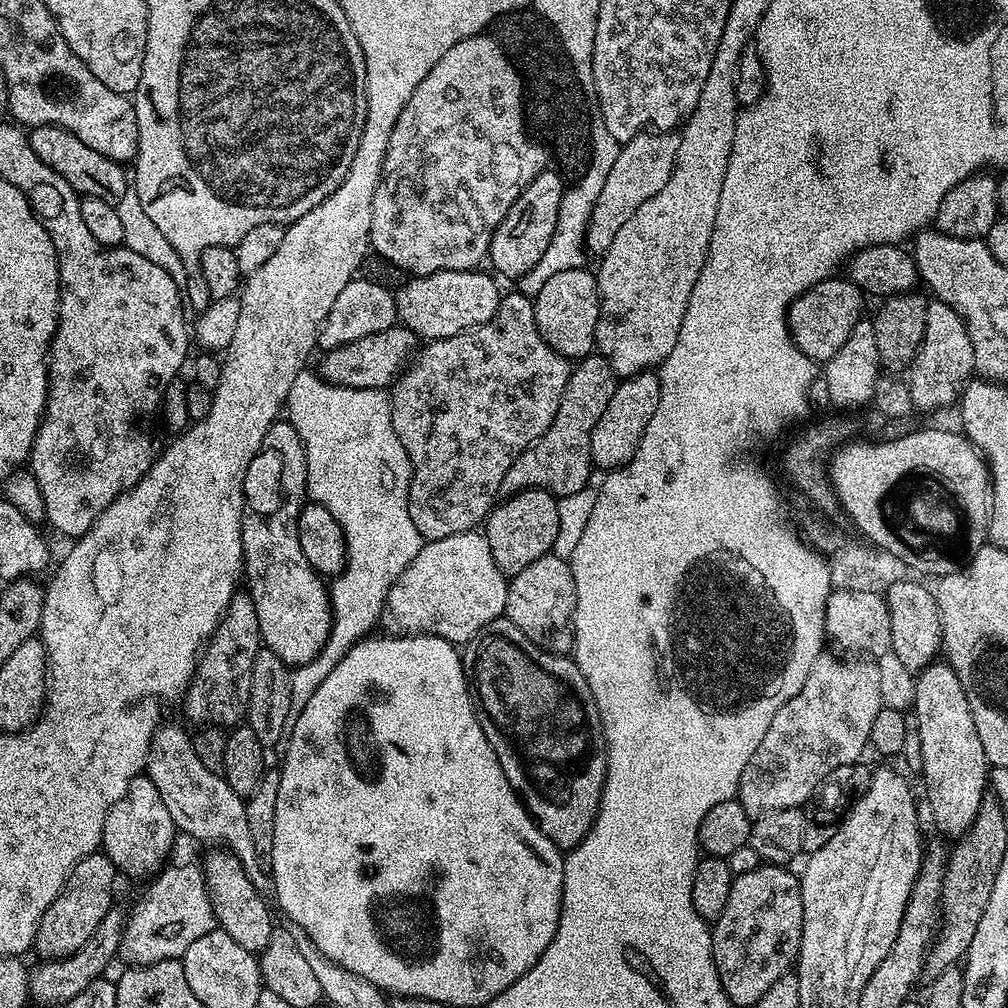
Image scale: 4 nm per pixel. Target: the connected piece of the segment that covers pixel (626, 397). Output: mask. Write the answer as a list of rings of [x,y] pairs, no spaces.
[[[649,370],[625,376],[617,383],[614,398],[606,402],[606,410],[602,410],[602,418],[598,418],[590,438],[592,463],[597,469],[611,470],[623,468],[627,464],[634,450],[638,450],[638,442],[650,418],[654,418],[659,397],[660,378],[655,371]]]

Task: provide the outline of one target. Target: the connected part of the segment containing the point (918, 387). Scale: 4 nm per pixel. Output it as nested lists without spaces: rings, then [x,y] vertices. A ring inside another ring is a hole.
[[[935,298],[928,300],[926,330],[918,346],[916,356],[906,369],[906,383],[910,390],[913,409],[936,412],[957,403],[961,391],[973,379],[974,346],[970,346],[970,334],[966,322],[950,306]],[[908,375],[908,376],[907,376]]]

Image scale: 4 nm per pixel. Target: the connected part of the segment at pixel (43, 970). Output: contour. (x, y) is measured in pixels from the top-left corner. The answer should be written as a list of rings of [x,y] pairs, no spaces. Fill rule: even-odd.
[[[113,906],[102,918],[98,930],[94,930],[92,937],[74,954],[70,954],[61,960],[44,960],[35,969],[34,967],[28,973],[28,995],[33,1001],[37,1000],[40,1004],[56,1004],[63,1006],[70,1002],[70,998],[75,998],[77,994],[82,994],[90,982],[101,979],[108,968],[108,963],[117,959],[120,948],[120,935],[124,932],[126,923],[126,912],[120,909],[120,906]]]

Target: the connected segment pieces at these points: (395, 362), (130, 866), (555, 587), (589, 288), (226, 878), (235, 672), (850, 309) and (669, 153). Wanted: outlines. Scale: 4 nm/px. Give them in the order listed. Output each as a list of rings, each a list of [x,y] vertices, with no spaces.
[[[393,326],[378,334],[366,334],[366,338],[358,338],[358,342],[346,342],[346,346],[327,349],[320,360],[318,374],[328,384],[384,390],[396,383],[396,377],[408,367],[417,348],[418,338],[411,330]]]
[[[141,774],[132,779],[128,793],[112,807],[110,814],[106,814],[102,851],[112,859],[117,873],[151,877],[159,873],[162,865],[169,859],[168,851],[176,836],[178,837],[177,826],[170,818],[170,810],[166,810],[162,803],[158,786],[154,786],[154,782],[146,774]]]
[[[553,554],[530,562],[526,570],[508,581],[506,619],[514,622],[526,638],[530,638],[540,648],[548,652],[567,653],[572,648],[572,615],[576,609],[576,591],[572,565],[567,559]]]
[[[587,267],[574,270],[562,270],[562,274],[553,274],[538,290],[538,294],[532,301],[534,318],[538,330],[544,341],[558,354],[562,354],[569,362],[583,360],[585,356],[593,355],[596,346],[596,326],[600,317],[600,291],[596,281],[596,272]]]
[[[212,850],[205,860],[202,860],[204,869],[204,885],[208,888],[208,897],[212,899],[212,909],[216,915],[219,931],[230,934],[242,950],[253,954],[264,951],[266,942],[270,942],[274,931],[272,916],[268,913],[268,904],[265,897],[250,882],[242,862],[227,850]]]
[[[237,591],[226,614],[220,619],[220,625],[214,630],[212,639],[204,645],[196,665],[196,673],[182,697],[184,712],[193,720],[193,725],[228,730],[247,717],[250,674],[254,670],[254,658],[261,647],[254,602],[247,591]]]
[[[829,278],[818,282],[788,307],[788,333],[796,341],[797,350],[803,356],[809,356],[814,362],[826,362],[830,358],[834,358],[834,354],[838,354],[838,350],[842,350],[842,342],[846,342],[846,338],[850,338],[850,330],[854,330],[854,326],[862,319],[863,312],[860,311],[864,308],[865,293],[861,292],[860,287],[847,278],[836,279]]]
[[[645,130],[622,145],[610,174],[606,174],[606,183],[598,202],[594,202],[594,214],[590,214],[584,239],[589,253],[602,254],[607,250],[610,242],[614,242],[614,234],[618,234],[618,230],[634,215],[634,210],[638,210],[638,206],[642,206],[646,198],[654,198],[654,194],[658,194],[662,186],[666,186],[678,158],[679,145],[680,132],[676,130]]]

